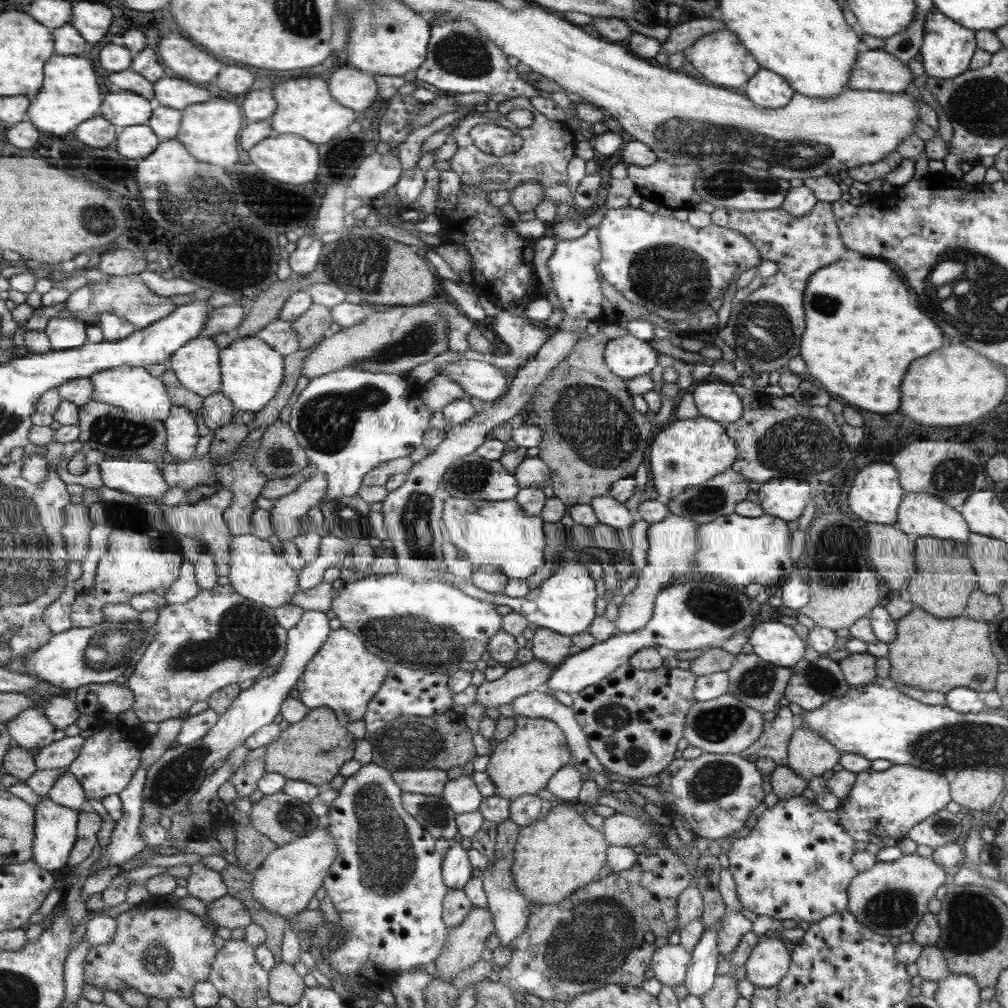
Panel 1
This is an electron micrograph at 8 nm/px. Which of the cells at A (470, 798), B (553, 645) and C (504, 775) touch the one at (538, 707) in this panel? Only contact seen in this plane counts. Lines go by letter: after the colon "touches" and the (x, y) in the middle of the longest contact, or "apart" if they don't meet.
A: apart
B: apart
C: touches (540, 718)

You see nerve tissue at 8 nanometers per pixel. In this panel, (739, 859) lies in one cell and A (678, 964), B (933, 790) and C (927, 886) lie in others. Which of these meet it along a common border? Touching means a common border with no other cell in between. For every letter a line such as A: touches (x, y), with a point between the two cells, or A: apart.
A: apart
B: touches (842, 826)
C: touches (846, 890)

